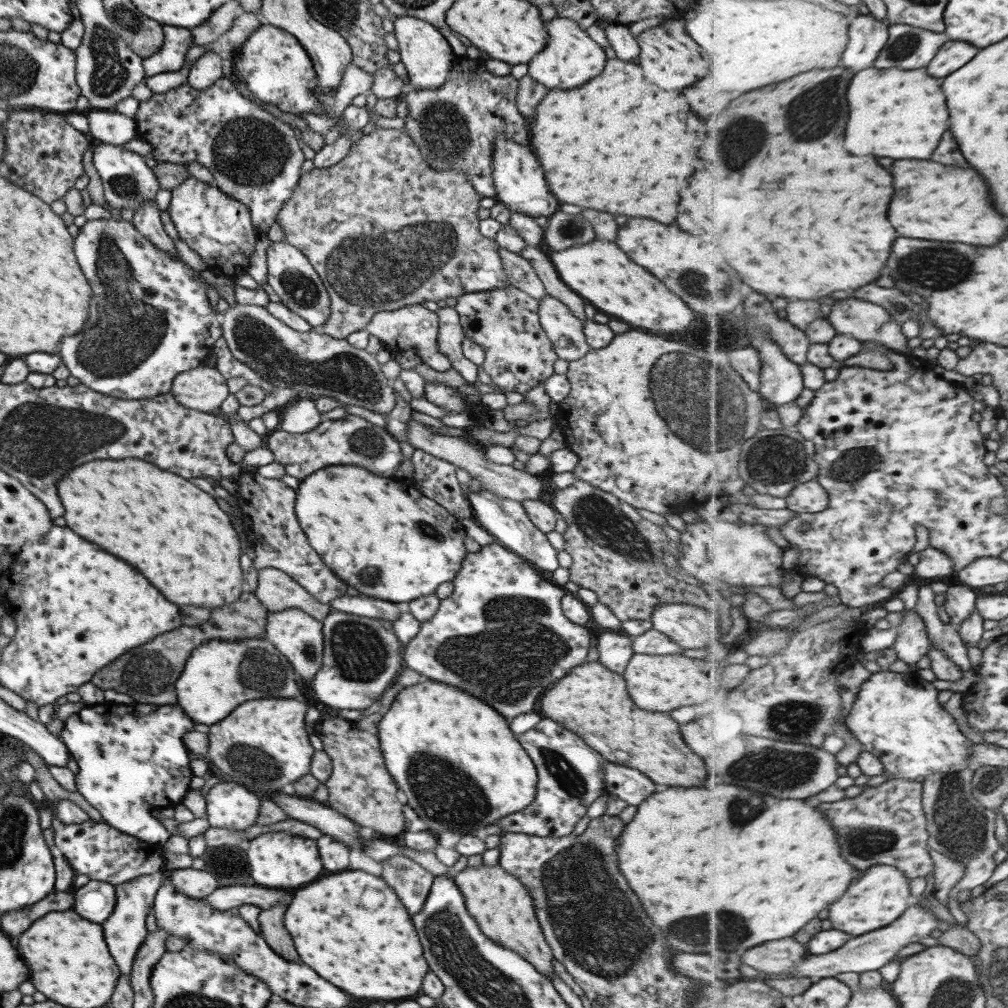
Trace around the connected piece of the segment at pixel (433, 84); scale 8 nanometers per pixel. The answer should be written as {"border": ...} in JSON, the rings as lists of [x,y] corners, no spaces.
{"border":[[[412,16],[393,17],[392,24],[400,62],[407,71],[407,84],[418,91],[440,88],[457,60],[445,37],[439,34],[437,27]]]}

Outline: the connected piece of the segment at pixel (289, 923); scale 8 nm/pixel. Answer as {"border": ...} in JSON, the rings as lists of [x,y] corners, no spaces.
{"border":[[[361,870],[341,872],[325,876],[295,892],[283,918],[293,946],[303,964],[313,968],[317,976],[329,980],[333,986],[355,998],[371,1000],[397,1000],[409,998],[419,992],[421,980],[427,974],[427,964],[421,956],[421,946],[411,924],[411,916],[405,912],[397,896],[381,878],[365,874]]]}

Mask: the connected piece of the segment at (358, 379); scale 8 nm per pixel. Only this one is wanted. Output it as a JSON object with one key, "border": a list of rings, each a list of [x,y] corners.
{"border":[[[235,303],[232,306],[228,306],[228,309],[225,313],[219,315],[220,327],[223,332],[221,337],[226,340],[227,346],[229,347],[230,353],[237,359],[239,362],[246,364],[252,372],[258,374],[258,377],[272,384],[277,389],[280,388],[291,388],[294,392],[298,392],[298,397],[312,397],[313,399],[320,396],[328,396],[338,400],[343,405],[349,406],[359,406],[359,408],[365,408],[365,410],[371,410],[375,414],[381,414],[384,418],[387,416],[388,412],[393,408],[394,405],[394,396],[392,393],[391,385],[386,379],[386,376],[381,372],[380,364],[376,361],[375,357],[369,355],[367,351],[355,348],[353,345],[350,345],[345,339],[336,339],[332,336],[326,335],[325,333],[319,333],[316,330],[311,330],[309,332],[299,332],[293,330],[292,328],[287,327],[285,324],[281,323],[277,318],[268,314],[267,309],[262,306],[257,306],[253,304],[237,304]]]}

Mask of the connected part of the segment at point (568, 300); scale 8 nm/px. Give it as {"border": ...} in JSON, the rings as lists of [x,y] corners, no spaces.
{"border":[[[526,245],[520,250],[520,255],[529,262],[533,271],[535,271],[535,275],[541,281],[545,293],[565,304],[570,314],[584,323],[586,319],[581,298],[561,282],[552,262],[548,258],[548,253],[534,246]]]}

